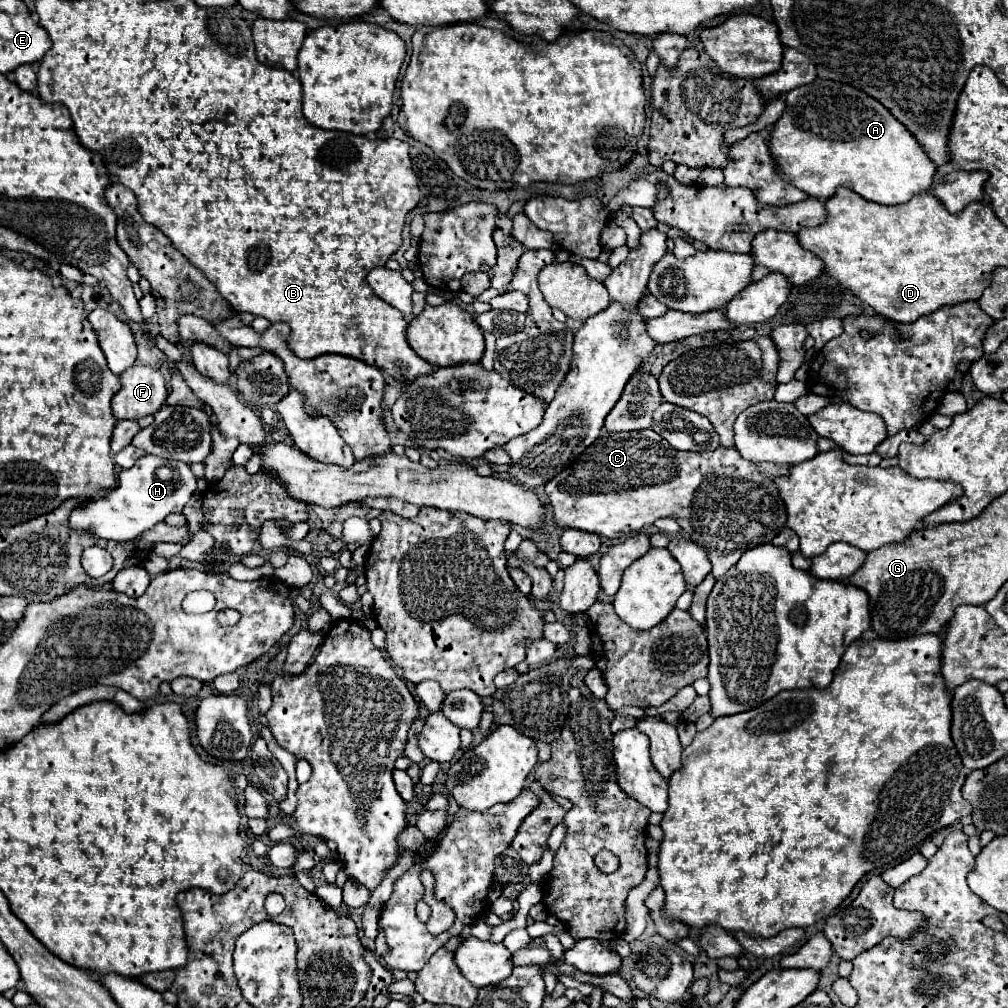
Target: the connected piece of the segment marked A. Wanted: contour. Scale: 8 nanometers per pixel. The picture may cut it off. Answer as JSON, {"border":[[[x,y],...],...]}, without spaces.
{"border":[[[815,79],[813,83],[797,87],[785,95],[785,111],[773,125],[769,151],[779,171],[789,177],[791,185],[821,201],[833,197],[837,187],[847,187],[867,201],[879,205],[901,205],[913,195],[927,191],[935,175],[935,165],[921,151],[915,137],[879,101],[873,101],[873,97],[849,85],[823,79]]]}

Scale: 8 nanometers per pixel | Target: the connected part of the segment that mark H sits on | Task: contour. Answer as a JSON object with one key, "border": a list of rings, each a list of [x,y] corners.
{"border":[[[143,455],[131,469],[123,469],[117,479],[117,487],[105,499],[89,501],[71,513],[71,527],[95,533],[101,539],[133,541],[169,513],[181,513],[197,489],[197,477],[187,463],[157,455]]]}

